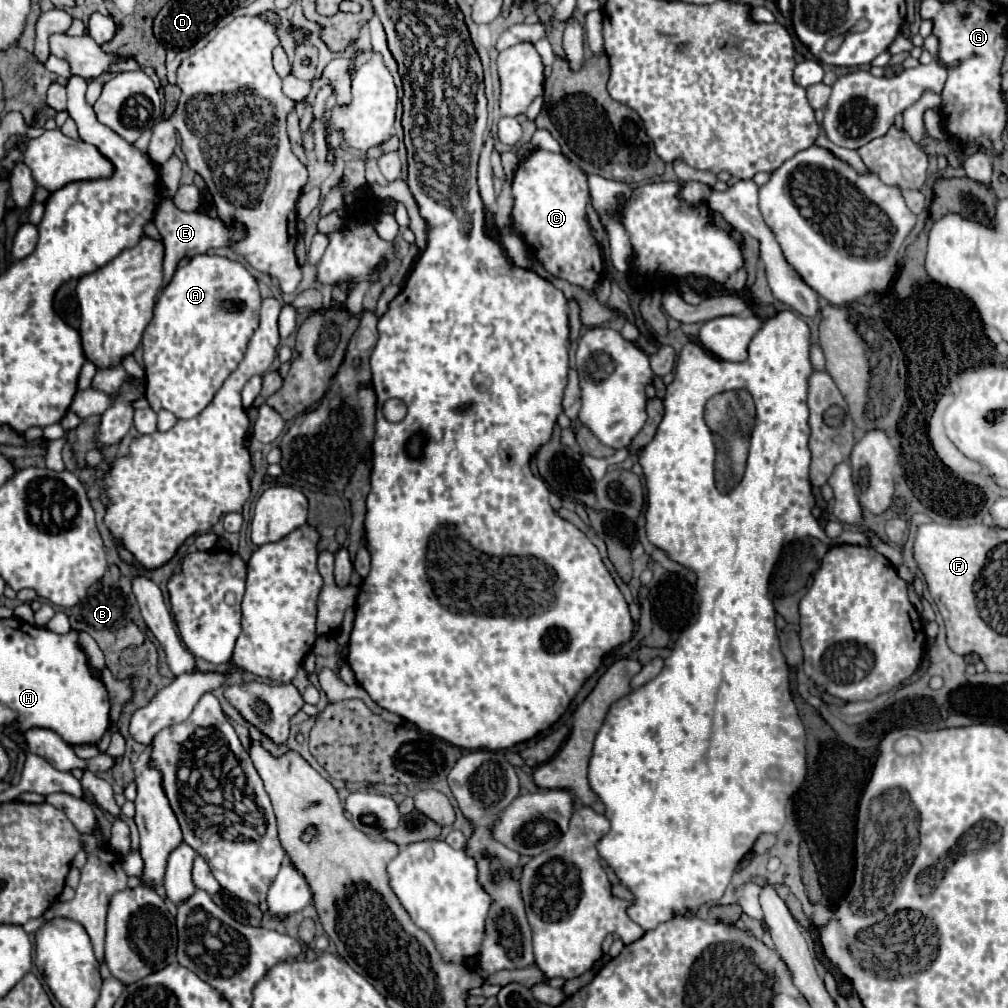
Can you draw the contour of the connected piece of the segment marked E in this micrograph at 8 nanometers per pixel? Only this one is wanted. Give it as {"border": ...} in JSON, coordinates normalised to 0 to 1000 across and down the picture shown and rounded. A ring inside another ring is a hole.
{"border":[[[161,196],[153,208],[151,214],[153,224],[157,226],[163,246],[165,246],[165,254],[163,254],[163,282],[161,286],[165,286],[177,266],[177,260],[181,256],[190,256],[196,252],[204,252],[208,246],[220,246],[220,244],[228,244],[232,238],[238,238],[242,234],[242,226],[240,222],[230,222],[224,224],[214,216],[208,216],[204,212],[198,210],[181,210],[173,204],[173,200],[169,196]]]}

